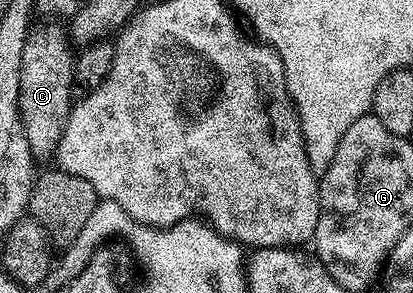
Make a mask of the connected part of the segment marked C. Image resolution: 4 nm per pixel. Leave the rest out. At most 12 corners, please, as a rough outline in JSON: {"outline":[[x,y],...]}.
{"outline":[[31,27],[18,110],[35,158],[53,157],[70,117],[67,35]]}

